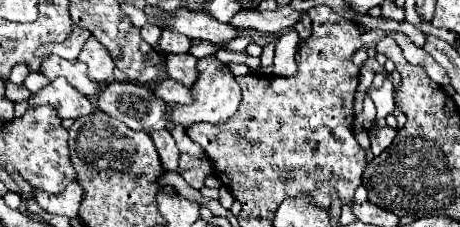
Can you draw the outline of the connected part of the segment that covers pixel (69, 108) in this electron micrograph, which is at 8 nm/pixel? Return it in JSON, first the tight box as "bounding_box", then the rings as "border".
{"bounding_box":[29,78,95,118],"border":[[[57,78],[49,82],[43,90],[29,96],[29,108],[37,108],[43,104],[51,104],[59,118],[81,118],[91,114],[95,108],[89,98],[77,92],[65,78]]]}

